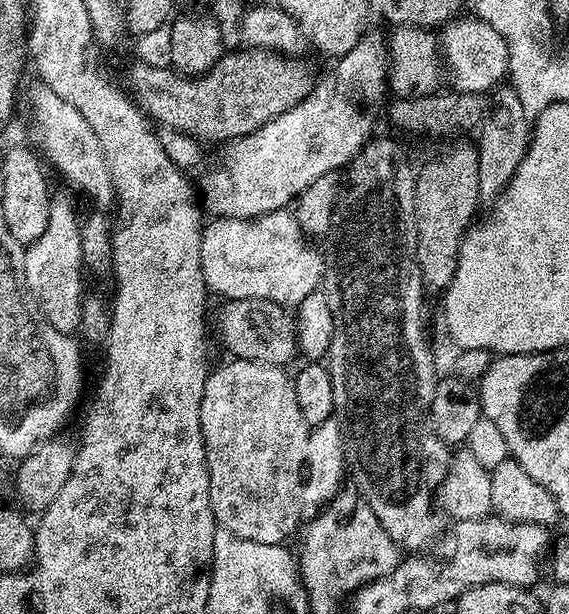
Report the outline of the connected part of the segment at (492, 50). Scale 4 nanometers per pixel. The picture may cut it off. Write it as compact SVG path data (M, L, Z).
M461 19L450 20L448 24L444 25L439 36L439 47L444 67L447 69L447 80L448 83L449 80L453 83L450 85L458 92L485 94L489 87L488 92L509 71L507 42L496 30L491 30L491 26L486 20Z

